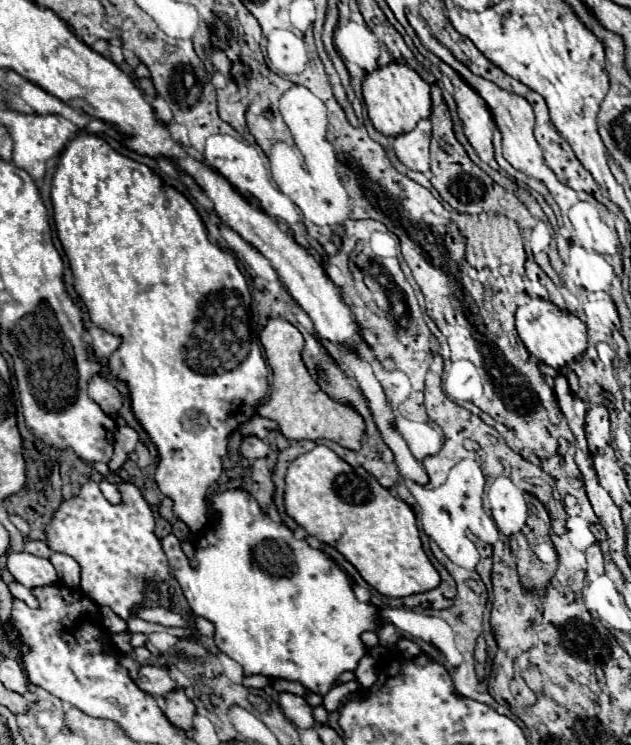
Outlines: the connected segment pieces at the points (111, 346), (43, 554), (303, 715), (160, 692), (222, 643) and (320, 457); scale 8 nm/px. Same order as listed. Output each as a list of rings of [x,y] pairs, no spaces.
[[[96,326],[88,328],[88,332],[92,336],[92,350],[94,350],[94,356],[98,360],[108,358],[120,346],[120,338],[118,336],[112,336],[112,334],[96,328]]]
[[[26,540],[24,550],[34,554],[34,556],[40,556],[40,558],[50,558],[50,554],[52,554],[52,550],[44,542],[40,542],[40,540]]]
[[[282,692],[278,704],[280,704],[284,716],[286,716],[292,724],[296,724],[298,728],[312,728],[312,726],[314,726],[312,708],[310,708],[310,704],[306,704],[306,700],[304,700],[302,696]]]
[[[140,666],[136,684],[150,696],[166,696],[180,688],[164,666]]]
[[[226,490],[222,494],[214,494],[210,498],[214,510],[218,512],[218,518],[216,518],[216,524],[208,530],[204,530],[198,538],[198,546],[196,546],[196,560],[198,560],[198,568],[192,570],[190,564],[188,564],[188,558],[184,556],[180,544],[176,538],[172,538],[172,534],[168,534],[164,540],[162,540],[162,548],[168,556],[168,562],[170,562],[170,568],[172,568],[172,574],[174,578],[180,582],[180,588],[192,608],[192,612],[196,616],[202,616],[206,620],[210,620],[214,626],[216,626],[216,634],[214,634],[214,642],[216,646],[220,648],[220,652],[224,652],[226,656],[230,656],[232,660],[236,660],[242,668],[244,668],[244,676],[254,676],[254,674],[262,674],[262,676],[268,676],[268,678],[282,678],[282,680],[296,680],[300,684],[306,684],[306,688],[310,688],[314,694],[320,694],[324,696],[334,680],[342,674],[342,672],[352,672],[356,670],[356,664],[358,660],[366,654],[366,648],[360,640],[360,634],[366,632],[366,630],[378,630],[378,610],[370,604],[362,604],[356,600],[352,588],[350,588],[350,582],[348,582],[348,576],[320,550],[314,550],[306,544],[306,540],[296,540],[294,534],[284,526],[284,524],[274,524],[266,514],[262,514],[258,502],[244,490]]]
[[[316,446],[288,466],[284,480],[286,514],[310,536],[336,548],[382,596],[402,598],[440,584],[440,574],[422,550],[412,508],[382,488],[362,466],[352,468],[330,448]]]

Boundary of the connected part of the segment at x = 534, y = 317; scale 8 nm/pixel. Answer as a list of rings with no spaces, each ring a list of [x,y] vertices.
[[[532,298],[528,304],[518,306],[516,310],[516,330],[528,348],[528,352],[538,358],[540,362],[552,366],[554,370],[564,368],[568,362],[576,360],[586,350],[586,324],[570,314],[568,310],[558,308],[550,300],[544,298]]]

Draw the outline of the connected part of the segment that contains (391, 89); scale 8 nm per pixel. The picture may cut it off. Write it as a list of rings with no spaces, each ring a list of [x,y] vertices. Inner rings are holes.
[[[390,62],[388,66],[366,74],[362,80],[362,96],[374,128],[384,136],[410,132],[418,120],[430,116],[430,86],[406,64]]]

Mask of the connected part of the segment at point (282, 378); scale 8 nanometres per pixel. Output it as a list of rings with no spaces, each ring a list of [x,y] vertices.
[[[272,318],[260,332],[260,342],[266,352],[266,360],[272,368],[274,380],[270,390],[270,400],[258,406],[258,414],[274,420],[280,426],[280,432],[288,440],[318,440],[328,438],[348,450],[360,450],[360,438],[364,434],[364,420],[352,408],[334,402],[326,396],[318,384],[308,374],[302,362],[302,334],[284,318]]]

